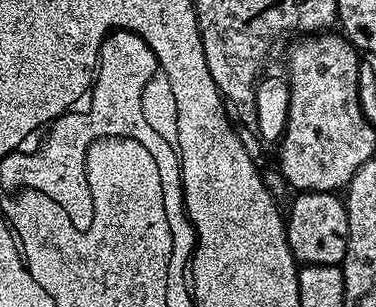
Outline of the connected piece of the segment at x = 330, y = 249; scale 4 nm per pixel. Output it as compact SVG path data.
M304 191L294 197L296 199L291 203L291 212L286 212L285 215L289 249L300 264L338 268L345 257L349 241L346 202L330 191Z

